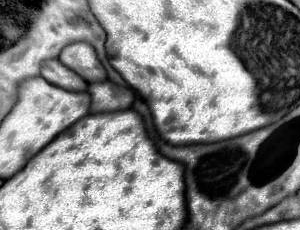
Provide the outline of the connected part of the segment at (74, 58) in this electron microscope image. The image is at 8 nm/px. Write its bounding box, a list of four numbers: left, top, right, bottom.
[58,41,106,83]

